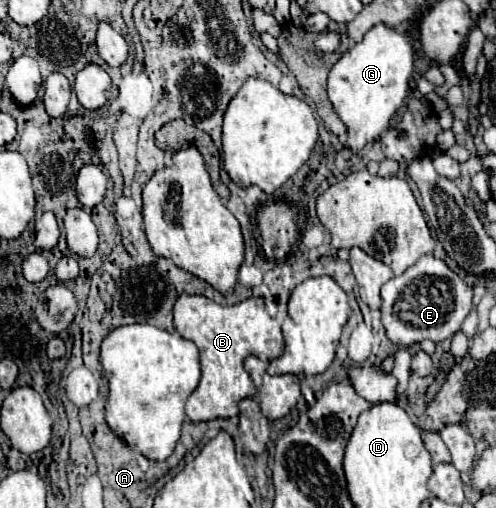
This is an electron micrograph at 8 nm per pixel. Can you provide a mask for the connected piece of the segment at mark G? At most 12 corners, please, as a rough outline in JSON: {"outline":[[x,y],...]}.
{"outline":[[372,26],[332,66],[328,96],[362,150],[408,96],[408,34]]}

